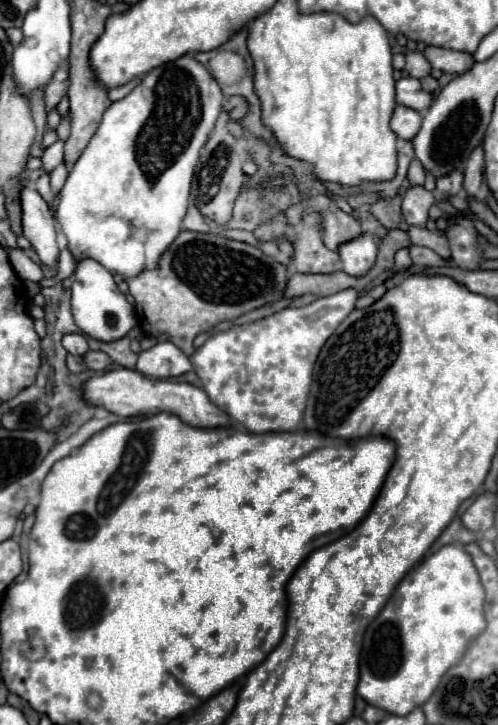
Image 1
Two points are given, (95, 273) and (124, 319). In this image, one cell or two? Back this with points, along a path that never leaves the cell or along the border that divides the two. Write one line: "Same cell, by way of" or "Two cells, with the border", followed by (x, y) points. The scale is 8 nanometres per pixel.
Same cell, by way of (117, 306)

